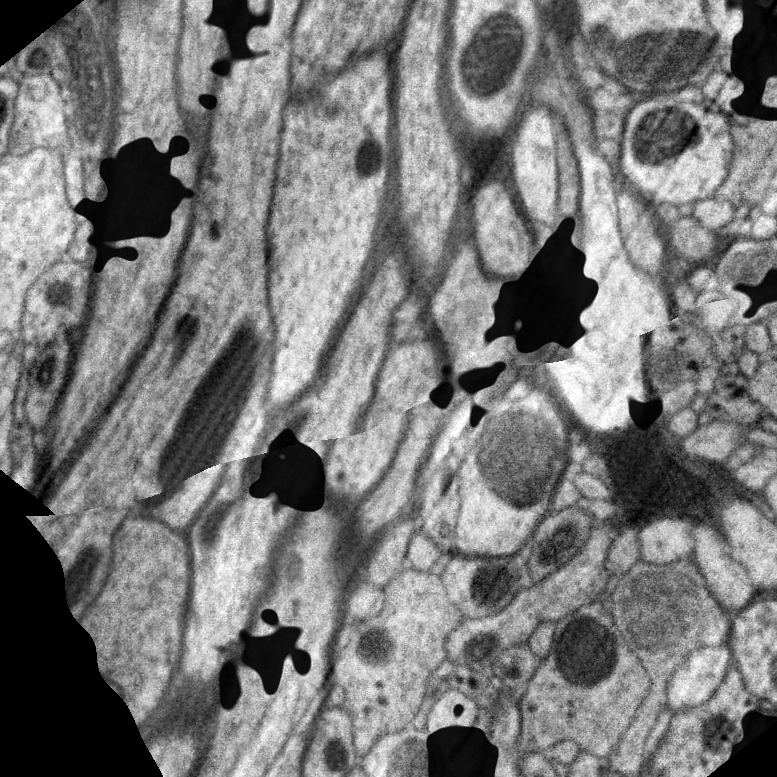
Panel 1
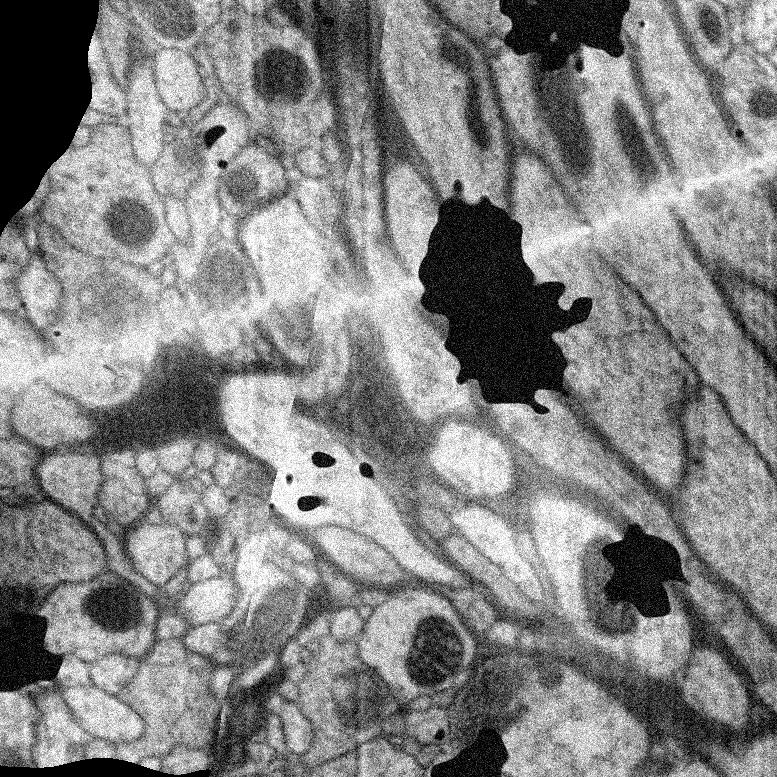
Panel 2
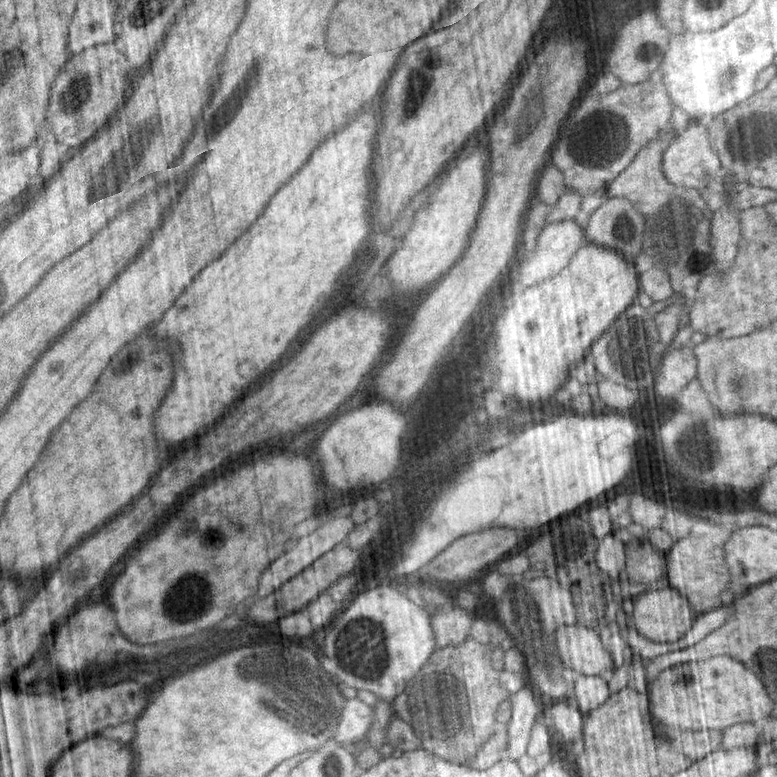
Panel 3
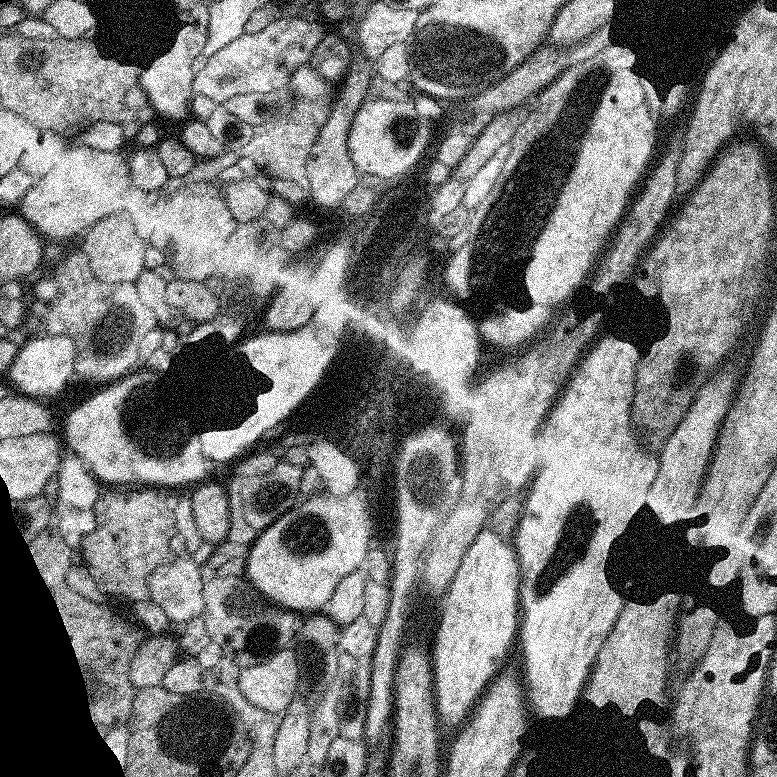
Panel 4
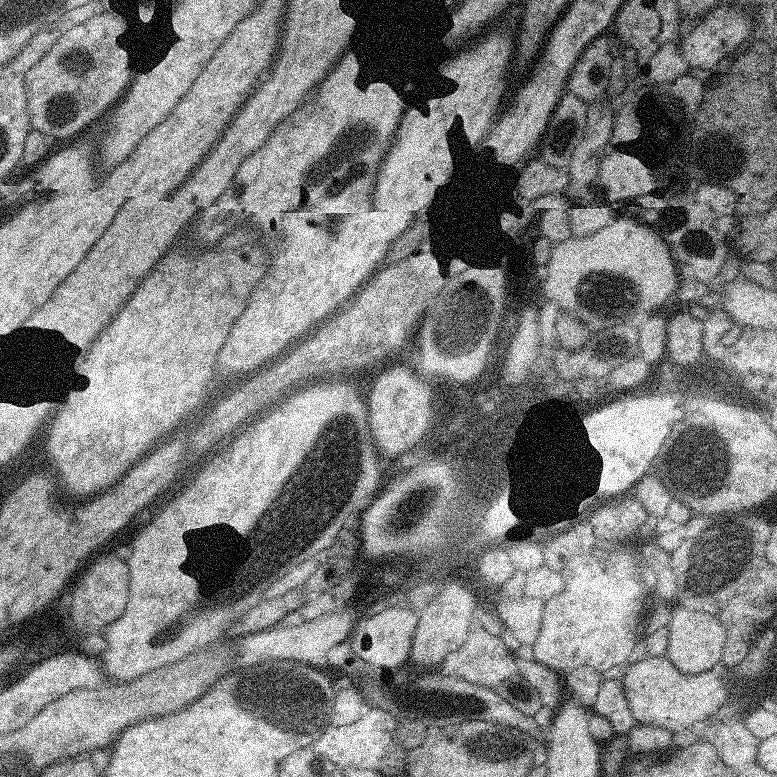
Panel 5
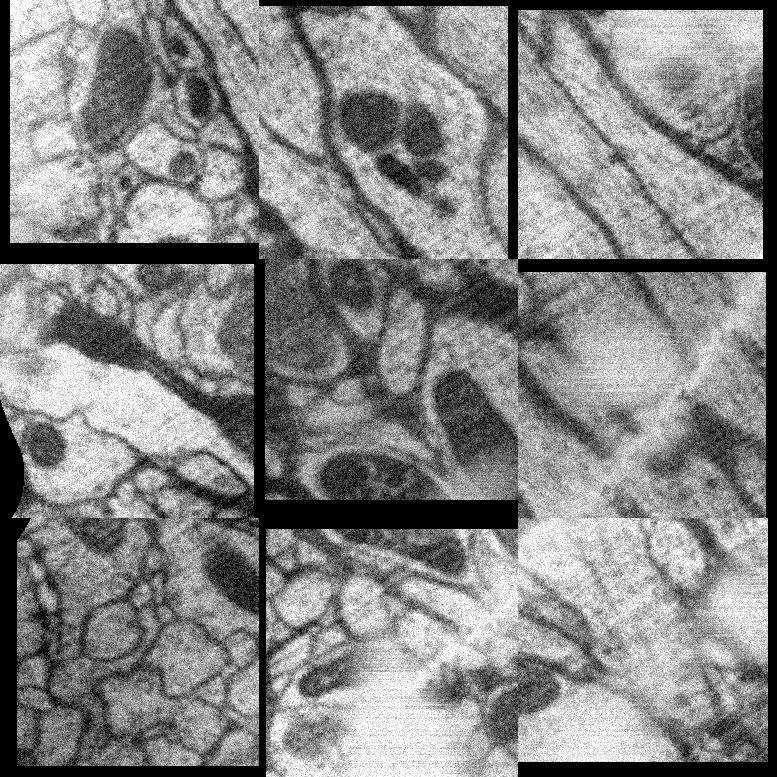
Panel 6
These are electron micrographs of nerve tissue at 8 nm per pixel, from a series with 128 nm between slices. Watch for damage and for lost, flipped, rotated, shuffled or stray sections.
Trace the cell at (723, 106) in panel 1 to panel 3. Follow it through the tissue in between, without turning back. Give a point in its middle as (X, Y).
(357, 721)

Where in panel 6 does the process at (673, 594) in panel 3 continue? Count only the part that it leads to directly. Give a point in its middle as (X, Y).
(111, 631)

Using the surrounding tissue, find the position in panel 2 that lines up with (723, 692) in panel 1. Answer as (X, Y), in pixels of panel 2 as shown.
(3, 290)

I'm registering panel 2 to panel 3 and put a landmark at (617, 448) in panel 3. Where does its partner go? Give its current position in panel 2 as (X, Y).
(215, 388)

